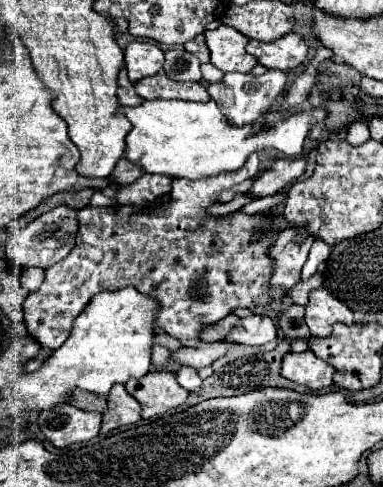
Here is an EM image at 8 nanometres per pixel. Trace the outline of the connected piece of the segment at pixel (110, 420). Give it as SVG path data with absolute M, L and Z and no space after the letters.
M113 384L113 390L107 396L107 410L103 412L101 434L107 434L119 426L133 426L139 420L141 420L139 402L131 394L127 394L123 384Z

